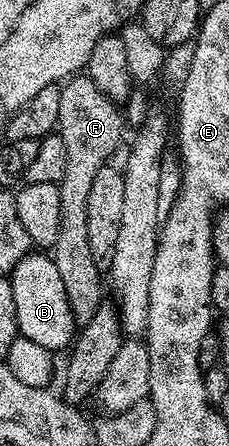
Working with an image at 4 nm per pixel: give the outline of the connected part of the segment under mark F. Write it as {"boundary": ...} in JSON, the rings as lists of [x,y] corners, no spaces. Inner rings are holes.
{"boundary":[[[71,76],[61,83],[61,87],[56,132],[64,140],[64,148],[68,148],[68,165],[64,167],[64,180],[58,183],[62,224],[52,248],[52,257],[60,272],[60,280],[64,280],[64,292],[68,292],[68,304],[74,313],[74,321],[85,324],[103,305],[102,282],[104,286],[103,275],[96,268],[96,260],[92,260],[92,248],[86,235],[89,196],[96,176],[107,169],[106,161],[117,152],[122,133],[128,126],[123,111],[118,111],[119,103],[102,92],[89,76]]]}

